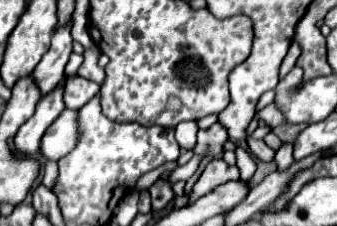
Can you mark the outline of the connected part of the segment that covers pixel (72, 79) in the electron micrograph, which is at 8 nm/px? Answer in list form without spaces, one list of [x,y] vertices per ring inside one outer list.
[[[67,76],[63,82],[63,100],[65,100],[65,106],[71,110],[79,110],[97,92],[99,92],[99,84],[81,76]]]

